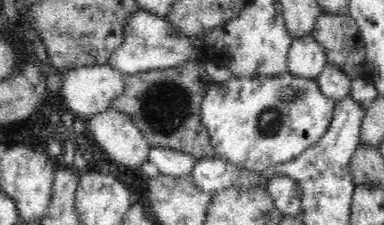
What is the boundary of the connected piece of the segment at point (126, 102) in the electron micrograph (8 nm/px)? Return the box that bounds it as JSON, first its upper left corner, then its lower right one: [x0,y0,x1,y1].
[111,59,217,159]

